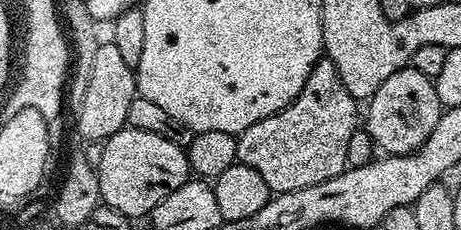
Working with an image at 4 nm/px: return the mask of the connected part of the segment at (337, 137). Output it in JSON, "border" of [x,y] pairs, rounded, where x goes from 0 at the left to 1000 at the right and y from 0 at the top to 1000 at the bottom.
{"border":[[[709,257],[688,265],[672,309],[655,396],[612,483],[534,552],[512,596],[514,704],[534,726],[551,726],[568,778],[577,778],[577,813],[592,843],[646,830],[655,813],[681,813],[681,796],[698,796],[707,778],[725,778],[725,761],[744,752],[757,730],[751,691],[751,635],[759,622],[759,587],[777,557],[772,526],[774,426],[751,396],[742,343],[733,343],[733,309],[725,274]]]}

